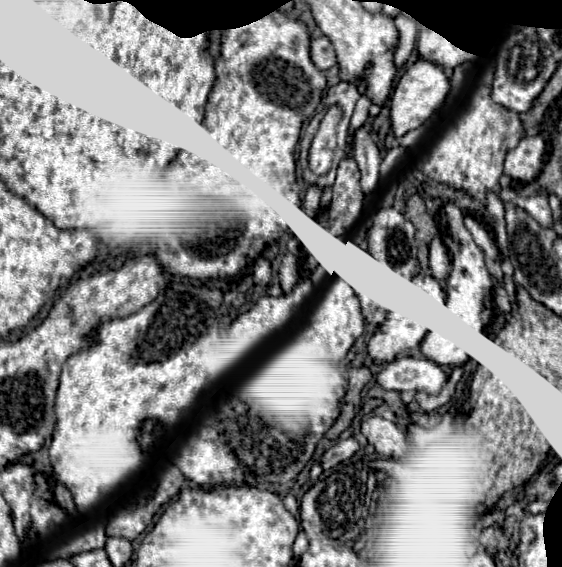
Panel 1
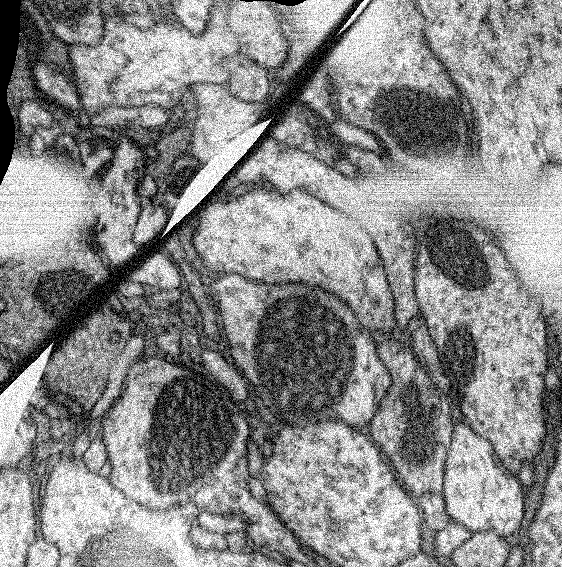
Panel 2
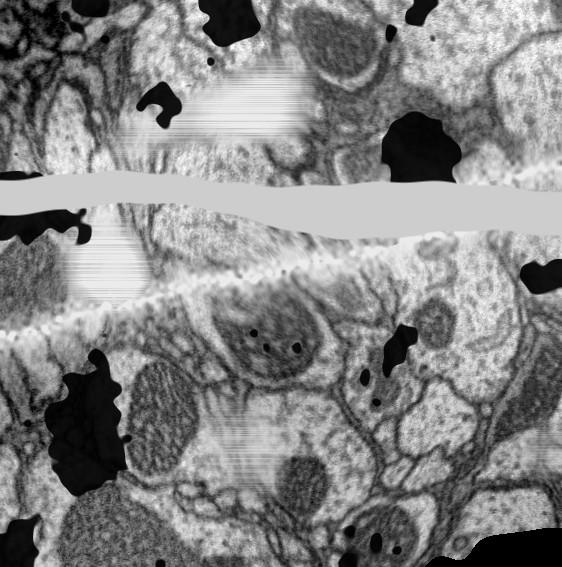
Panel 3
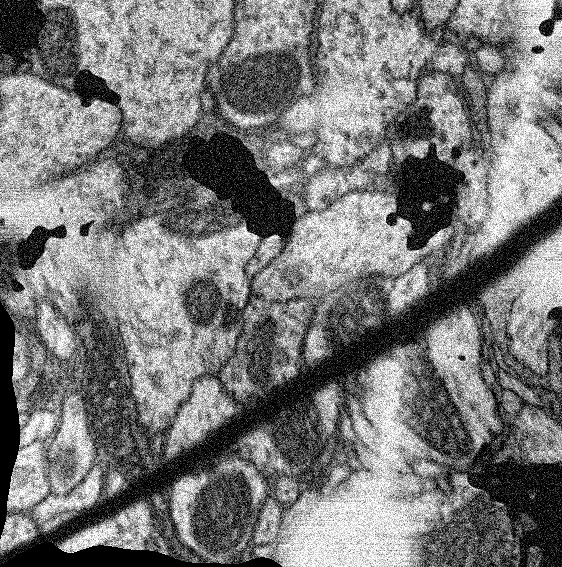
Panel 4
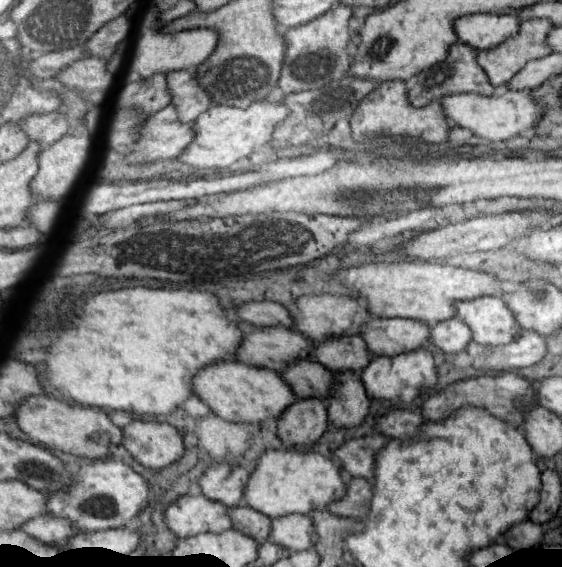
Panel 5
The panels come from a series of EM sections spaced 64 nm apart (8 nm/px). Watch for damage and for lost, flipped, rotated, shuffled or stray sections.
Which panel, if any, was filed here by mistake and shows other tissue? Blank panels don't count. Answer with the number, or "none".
5

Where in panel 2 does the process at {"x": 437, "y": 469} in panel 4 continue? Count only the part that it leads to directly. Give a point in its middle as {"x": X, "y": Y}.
{"x": 219, "y": 523}

